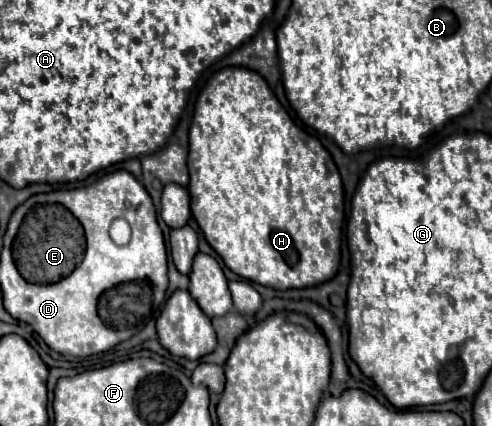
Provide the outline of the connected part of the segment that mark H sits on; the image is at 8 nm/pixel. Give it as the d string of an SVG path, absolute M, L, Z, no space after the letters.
M229 66L221 70L215 78L207 82L203 92L199 94L195 102L195 114L193 122L189 128L189 194L191 194L191 212L193 218L197 220L199 228L205 234L205 240L209 246L223 258L225 266L231 268L235 274L241 278L247 278L251 282L271 286L275 290L289 290L289 288L305 288L305 286L315 286L325 280L331 280L337 272L339 258L341 258L341 228L343 228L343 218L345 218L345 206L343 206L343 186L341 186L341 176L337 172L337 166L331 158L331 154L323 148L323 144L309 136L305 130L301 130L287 110L279 104L275 94L269 90L265 78L249 68L243 66Z

